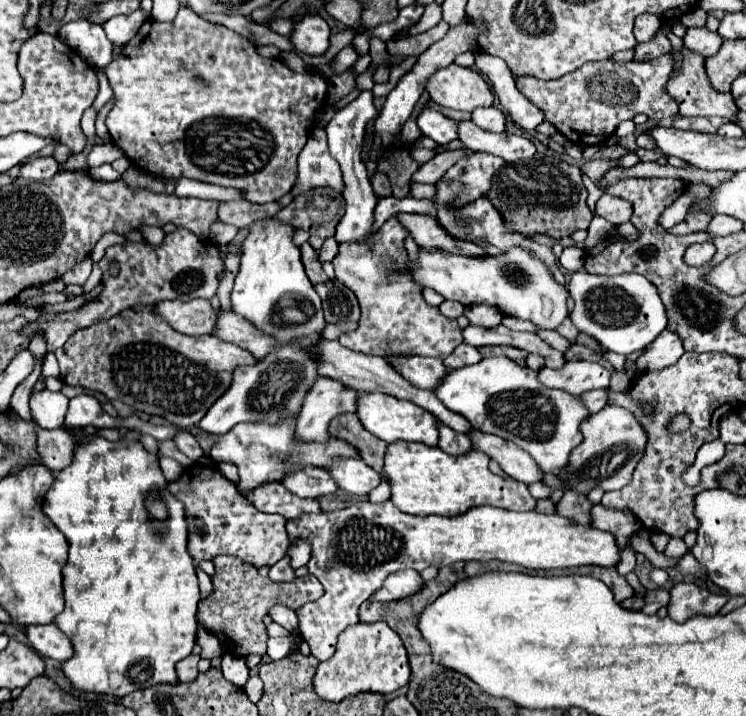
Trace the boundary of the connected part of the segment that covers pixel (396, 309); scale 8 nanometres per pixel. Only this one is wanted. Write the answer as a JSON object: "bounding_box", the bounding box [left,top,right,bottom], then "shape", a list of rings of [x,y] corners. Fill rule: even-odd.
{"bounding_box":[333,217,463,359],"shape":[[[391,217],[375,233],[371,245],[339,245],[339,253],[333,259],[337,281],[349,287],[361,303],[359,329],[343,333],[339,343],[347,345],[347,349],[375,355],[407,353],[443,359],[463,341],[461,329],[455,319],[447,319],[437,307],[427,305],[421,297],[419,285],[415,285],[405,273],[409,267],[408,253],[403,247],[405,237],[407,229]]]}

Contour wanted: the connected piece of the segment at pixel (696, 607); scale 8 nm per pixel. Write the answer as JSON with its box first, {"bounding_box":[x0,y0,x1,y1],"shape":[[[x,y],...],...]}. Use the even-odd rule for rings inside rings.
{"bounding_box":[669,583,727,623],"shape":[[[677,583],[671,589],[669,617],[683,623],[695,615],[717,615],[727,603],[725,595],[715,595],[697,583]]]}

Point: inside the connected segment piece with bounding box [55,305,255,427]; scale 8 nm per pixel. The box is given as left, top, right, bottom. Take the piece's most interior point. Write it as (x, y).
(135, 357)

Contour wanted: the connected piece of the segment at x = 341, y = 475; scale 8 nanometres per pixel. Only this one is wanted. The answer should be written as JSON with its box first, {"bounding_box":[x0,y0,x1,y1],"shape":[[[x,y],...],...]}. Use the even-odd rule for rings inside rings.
{"bounding_box":[327,457,381,497],"shape":[[[357,457],[333,459],[327,473],[343,491],[353,493],[353,495],[361,495],[361,497],[365,497],[381,481],[379,473]]]}

